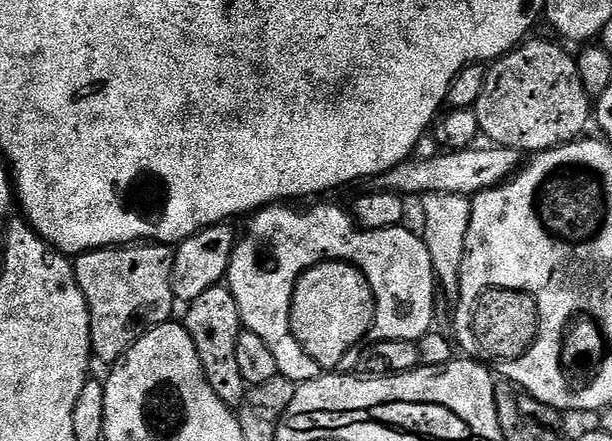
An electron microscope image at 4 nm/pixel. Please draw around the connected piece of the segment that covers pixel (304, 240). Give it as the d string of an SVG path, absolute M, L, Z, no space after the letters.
M319 204L316 208L307 208L304 212L298 212L295 206L268 206L266 208L259 209L250 217L251 225L247 228L247 233L242 233L241 239L236 243L235 250L233 252L233 258L229 262L229 270L227 271L227 278L225 281L226 287L230 288L233 298L237 302L237 310L241 314L243 319L243 328L248 332L257 334L257 338L263 339L265 346L269 346L270 352L273 353L273 358L277 358L277 366L279 367L279 375L289 378L296 382L302 382L304 380L313 380L317 375L317 367L315 362L310 359L299 348L299 342L294 337L293 330L290 326L290 306L293 302L293 294L295 288L295 282L300 275L308 268L313 267L315 264L319 264L327 260L341 260L347 261L350 264L355 265L363 272L365 278L369 282L369 286L372 288L372 293L375 295L375 320L373 325L373 332L380 340L414 340L419 341L426 332L432 331L433 325L431 324L435 320L435 296L437 300L437 281L435 279L435 271L433 270L433 262L429 258L429 250L425 246L422 236L411 233L409 230L402 226L398 228L386 228L385 230L367 230L360 228L355 223L355 217L350 211L347 212L343 208L338 208L335 204Z

